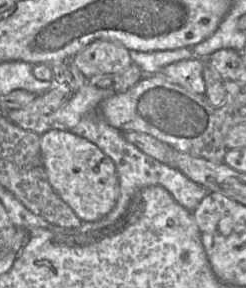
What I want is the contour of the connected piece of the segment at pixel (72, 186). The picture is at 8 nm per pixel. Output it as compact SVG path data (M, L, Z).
M52 129L41 135L40 149L50 185L82 221L100 220L114 209L119 196L116 166L100 148L70 130Z

